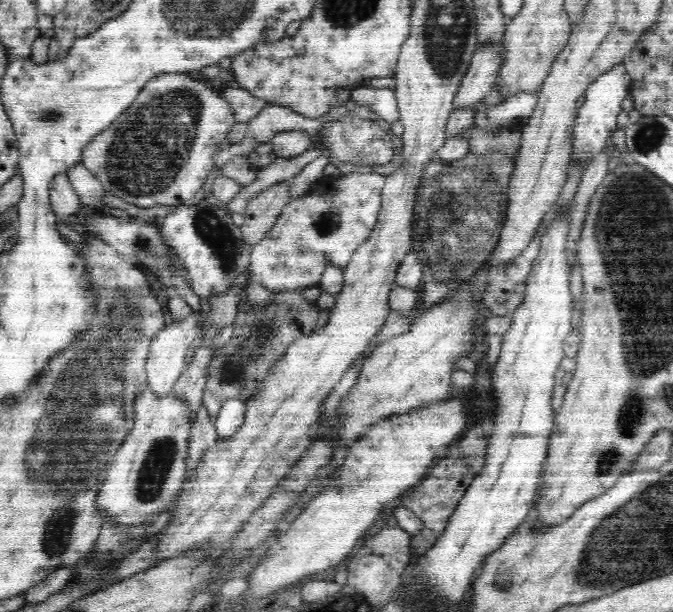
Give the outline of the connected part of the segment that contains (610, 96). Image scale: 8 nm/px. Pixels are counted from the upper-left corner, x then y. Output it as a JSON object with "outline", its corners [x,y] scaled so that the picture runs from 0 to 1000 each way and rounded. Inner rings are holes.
{"outline":[[[923,105],[909,111],[899,124],[886,127],[869,147],[868,167],[851,190],[848,208],[853,211],[853,258],[862,258],[859,265],[868,265],[871,258],[877,258],[880,248],[893,248],[906,234],[906,222],[917,211],[915,193],[924,183],[924,163],[938,147],[936,137],[932,116]]]}

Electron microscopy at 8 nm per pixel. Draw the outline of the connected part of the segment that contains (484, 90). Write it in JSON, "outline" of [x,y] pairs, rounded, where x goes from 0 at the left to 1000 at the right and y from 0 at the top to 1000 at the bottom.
{"outline":[[[746,65],[737,70],[737,75],[721,74],[704,87],[695,119],[681,141],[681,150],[675,154],[673,178],[701,175],[733,150],[733,134],[740,124],[738,111],[744,103],[744,88],[741,88],[744,72]]]}

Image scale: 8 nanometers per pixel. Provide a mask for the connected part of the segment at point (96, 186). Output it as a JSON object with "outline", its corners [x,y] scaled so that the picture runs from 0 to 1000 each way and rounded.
{"outline":[[[122,265],[103,273],[98,283],[110,310],[116,315],[122,337],[155,342],[152,322],[158,317],[156,307],[140,283],[134,281]]]}

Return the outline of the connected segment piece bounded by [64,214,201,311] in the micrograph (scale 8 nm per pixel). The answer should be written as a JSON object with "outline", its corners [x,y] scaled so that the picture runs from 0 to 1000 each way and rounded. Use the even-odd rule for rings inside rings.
{"outline":[[[113,351],[103,356],[101,361],[95,361],[108,376],[137,377],[137,381],[149,382],[155,389],[158,397],[163,397],[166,404],[178,410],[190,426],[201,426],[207,435],[212,435],[212,441],[218,441],[220,448],[232,451],[232,454],[245,464],[253,477],[253,482],[269,484],[284,500],[285,507],[297,508],[297,485],[291,484],[285,472],[275,472],[270,467],[267,453],[256,451],[256,446],[247,444],[250,436],[250,426],[254,422],[248,418],[248,408],[242,395],[239,395],[238,377],[235,377],[235,368],[229,364],[217,363],[210,358],[181,358],[177,355],[168,355],[165,351],[155,351],[149,356],[131,356],[122,351]]]}

